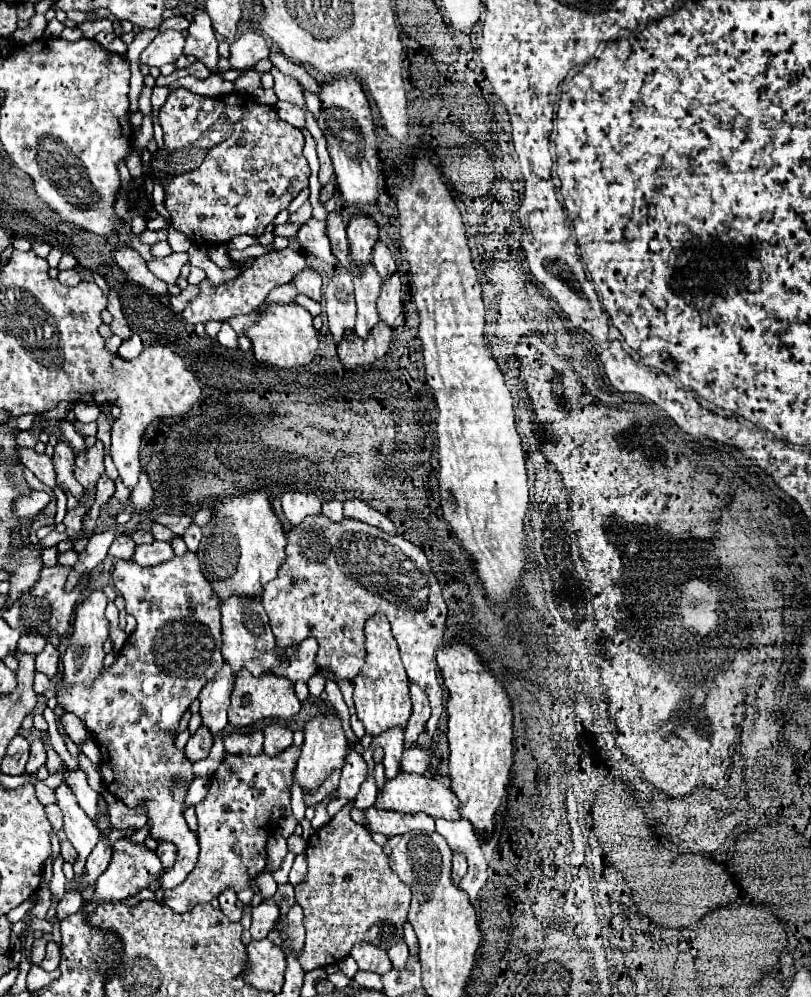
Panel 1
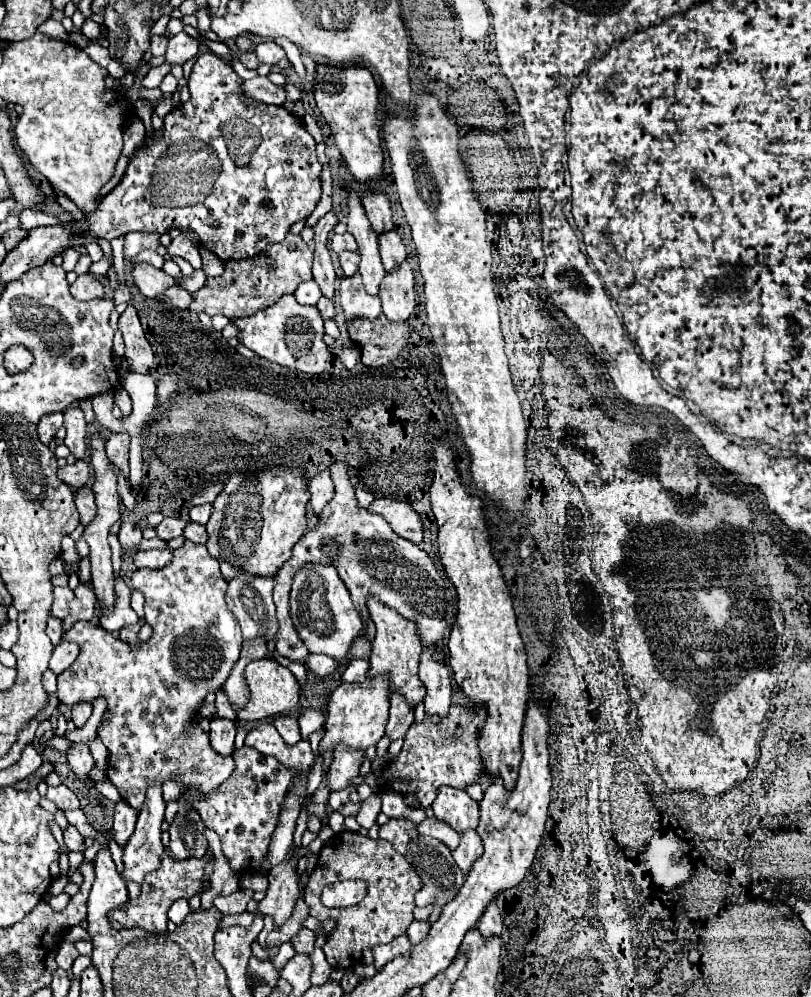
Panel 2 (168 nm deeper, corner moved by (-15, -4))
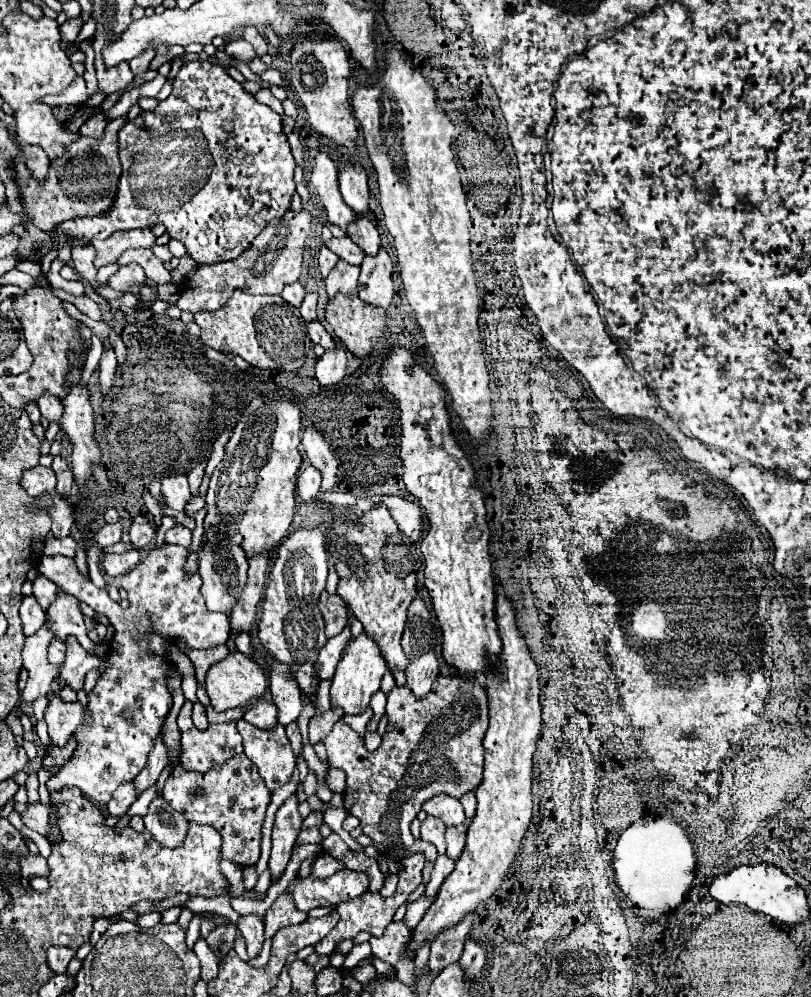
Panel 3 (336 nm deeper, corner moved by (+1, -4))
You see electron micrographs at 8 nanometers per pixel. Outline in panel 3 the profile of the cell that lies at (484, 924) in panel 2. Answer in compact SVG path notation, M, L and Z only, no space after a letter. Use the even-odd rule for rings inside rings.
M468 936L464 952L462 952L462 958L458 962L460 962L460 966L466 968L466 974L468 974L470 980L474 976L478 976L480 970L482 970L482 966L484 966L484 962L486 962L486 952L484 952L482 944L478 940L474 940L474 938Z

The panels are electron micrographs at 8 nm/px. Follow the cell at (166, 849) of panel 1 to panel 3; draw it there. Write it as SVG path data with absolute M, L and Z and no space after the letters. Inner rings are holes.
M162 796L152 800L144 824L146 830L154 836L154 840L164 848L182 846L188 834L186 818L180 812L176 812L168 802L164 802Z

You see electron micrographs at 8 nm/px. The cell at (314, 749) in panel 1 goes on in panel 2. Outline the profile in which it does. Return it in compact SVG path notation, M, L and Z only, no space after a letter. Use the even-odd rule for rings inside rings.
M380 674L380 678L368 678L364 682L344 682L340 684L328 702L328 718L326 718L326 734L320 742L320 754L326 750L334 750L338 744L346 744L350 748L366 750L376 744L386 730L390 708L388 694L388 678Z

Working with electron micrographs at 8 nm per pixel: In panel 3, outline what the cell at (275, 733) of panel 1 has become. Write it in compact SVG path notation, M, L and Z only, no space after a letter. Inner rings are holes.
M260 700L248 708L248 712L244 714L244 720L254 724L260 730L272 730L278 724L276 716L278 716L278 708L272 702Z

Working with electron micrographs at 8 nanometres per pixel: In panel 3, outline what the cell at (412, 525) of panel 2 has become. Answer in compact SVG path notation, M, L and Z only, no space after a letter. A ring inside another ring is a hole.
M380 496L382 506L390 510L390 516L396 518L398 528L412 540L416 542L422 532L422 512L416 510L416 504L402 498L402 496Z

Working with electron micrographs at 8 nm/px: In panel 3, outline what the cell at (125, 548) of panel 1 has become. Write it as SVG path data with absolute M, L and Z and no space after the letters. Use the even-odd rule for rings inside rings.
M106 524L104 528L98 530L98 534L94 534L94 540L96 540L102 548L120 542L120 538L122 538L122 526L120 526L120 524Z

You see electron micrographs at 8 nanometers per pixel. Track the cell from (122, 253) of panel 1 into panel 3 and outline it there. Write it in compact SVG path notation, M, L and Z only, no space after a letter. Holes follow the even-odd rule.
M126 264L126 266L120 266L116 274L110 276L108 284L118 290L118 292L128 292L130 288L134 286L144 286L146 282L146 276L144 276L144 270L138 266L138 264Z

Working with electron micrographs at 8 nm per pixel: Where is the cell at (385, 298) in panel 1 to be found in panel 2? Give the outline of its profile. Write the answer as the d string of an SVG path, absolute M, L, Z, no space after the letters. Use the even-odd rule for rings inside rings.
M408 262L386 272L384 282L380 282L380 300L388 320L404 322L410 318L414 310L414 276Z

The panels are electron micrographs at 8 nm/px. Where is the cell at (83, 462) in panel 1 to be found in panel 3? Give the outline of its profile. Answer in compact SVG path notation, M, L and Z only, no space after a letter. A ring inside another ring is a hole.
M34 466L32 470L24 472L22 484L24 484L24 490L30 496L40 496L42 492L54 492L54 488L56 488L56 474L54 474L52 468Z

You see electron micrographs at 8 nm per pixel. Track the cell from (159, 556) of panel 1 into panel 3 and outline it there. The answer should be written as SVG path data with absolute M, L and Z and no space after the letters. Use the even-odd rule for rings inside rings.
M130 550L124 554L106 554L102 558L102 568L106 570L108 576L122 576L128 570L132 570L140 562L140 552Z

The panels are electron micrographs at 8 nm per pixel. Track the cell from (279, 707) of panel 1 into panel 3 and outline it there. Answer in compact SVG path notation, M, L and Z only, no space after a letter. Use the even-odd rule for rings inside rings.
M236 652L236 654L228 654L222 662L214 664L208 670L206 692L208 692L212 708L216 712L226 712L230 708L248 708L250 704L254 704L256 700L260 700L264 696L266 680L268 680L266 672L256 660L244 656L242 652Z

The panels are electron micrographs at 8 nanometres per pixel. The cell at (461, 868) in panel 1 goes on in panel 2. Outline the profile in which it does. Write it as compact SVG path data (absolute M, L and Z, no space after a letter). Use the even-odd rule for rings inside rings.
M466 830L462 832L462 840L460 846L452 852L454 860L458 862L458 866L462 868L464 874L468 874L468 870L472 868L472 862L482 854L482 842L480 836L476 834L476 830Z

